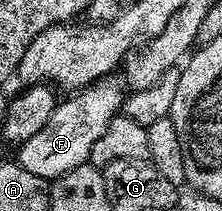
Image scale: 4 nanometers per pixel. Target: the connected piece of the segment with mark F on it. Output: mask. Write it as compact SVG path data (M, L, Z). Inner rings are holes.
M103 79L95 81L92 85L87 85L84 89L79 89L67 101L59 100L52 111L52 119L48 119L48 123L44 123L44 127L40 127L40 131L36 131L36 135L32 135L28 140L21 142L17 146L18 154L16 160L19 165L28 167L28 171L32 171L32 175L40 175L47 179L53 179L64 175L68 171L72 171L72 167L80 167L87 164L90 159L90 152L96 143L96 139L100 139L100 135L104 135L104 127L108 127L108 123L116 116L119 116L124 100L124 89L121 84L118 85L114 79Z

